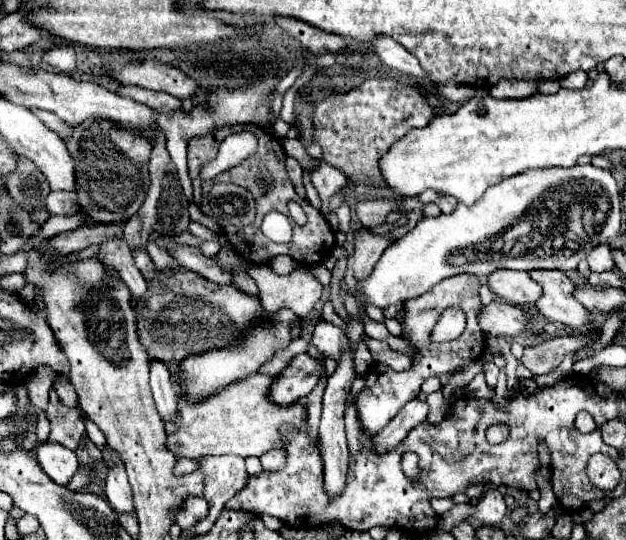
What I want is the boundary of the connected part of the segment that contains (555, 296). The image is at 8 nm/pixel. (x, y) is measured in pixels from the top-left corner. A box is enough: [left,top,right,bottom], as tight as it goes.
[530,271,592,329]

